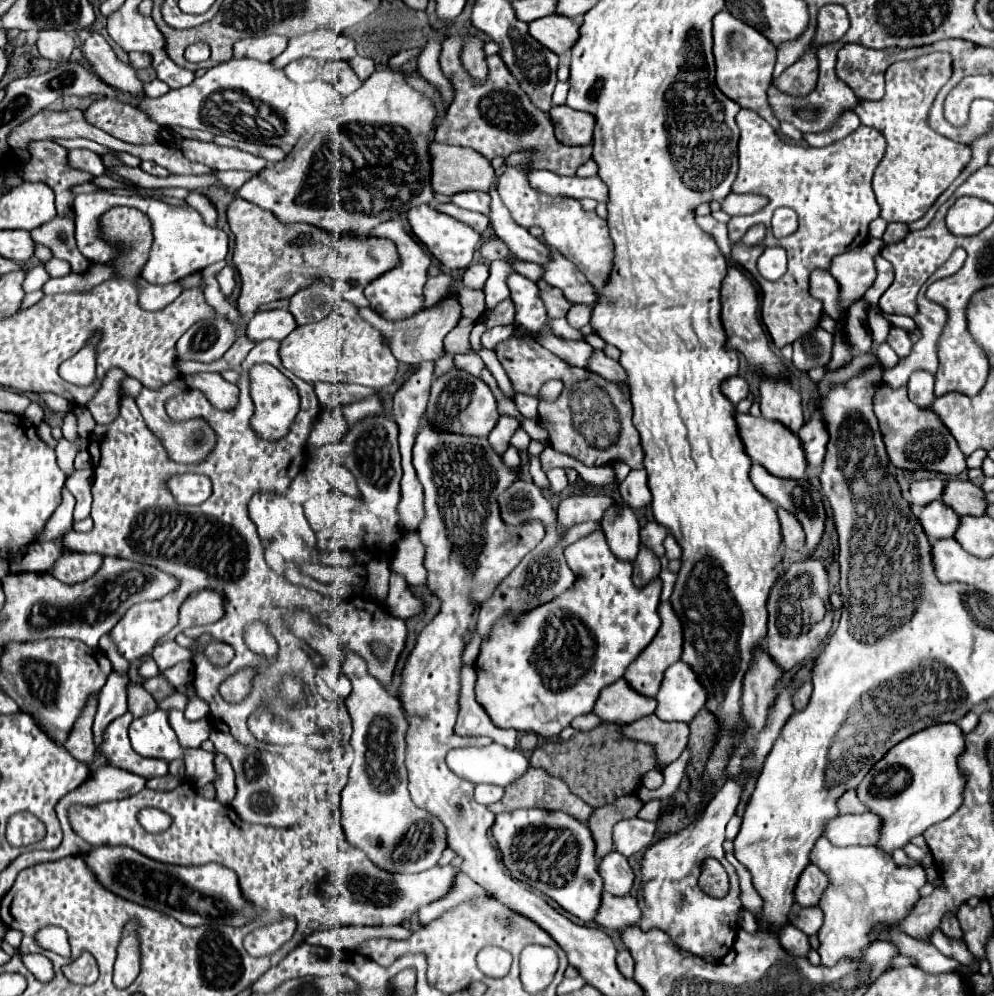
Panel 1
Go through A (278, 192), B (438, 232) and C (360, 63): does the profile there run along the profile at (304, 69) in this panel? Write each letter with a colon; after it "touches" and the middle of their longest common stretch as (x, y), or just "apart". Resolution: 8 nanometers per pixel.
A: touches (313, 78)
B: apart
C: apart

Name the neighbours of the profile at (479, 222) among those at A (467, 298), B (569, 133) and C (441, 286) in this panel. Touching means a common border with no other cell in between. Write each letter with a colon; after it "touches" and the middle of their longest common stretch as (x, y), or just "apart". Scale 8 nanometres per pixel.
A: apart
B: apart
C: apart

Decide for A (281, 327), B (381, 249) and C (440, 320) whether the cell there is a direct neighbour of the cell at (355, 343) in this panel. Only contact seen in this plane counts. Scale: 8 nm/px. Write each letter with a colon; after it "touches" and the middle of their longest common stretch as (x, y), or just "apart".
A: touches (288, 335)
B: touches (353, 303)
C: touches (382, 334)

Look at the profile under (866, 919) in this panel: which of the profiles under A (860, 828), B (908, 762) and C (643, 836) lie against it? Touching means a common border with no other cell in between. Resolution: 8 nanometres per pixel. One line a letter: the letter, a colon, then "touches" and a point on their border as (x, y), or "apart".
A: touches (846, 845)
B: touches (882, 849)
C: apart

